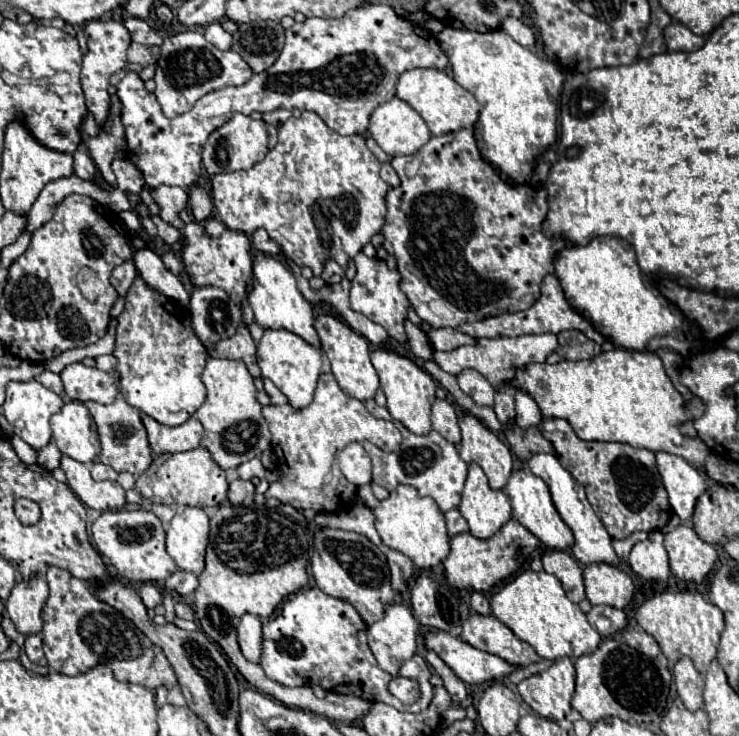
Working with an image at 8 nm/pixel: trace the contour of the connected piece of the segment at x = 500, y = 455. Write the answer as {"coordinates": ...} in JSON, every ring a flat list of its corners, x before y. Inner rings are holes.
{"coordinates":[[473,415,459,419,461,427,461,445,459,455,465,463,477,463,487,479,491,489,505,489,507,479,513,471,513,457,509,447,485,427,485,423]]}

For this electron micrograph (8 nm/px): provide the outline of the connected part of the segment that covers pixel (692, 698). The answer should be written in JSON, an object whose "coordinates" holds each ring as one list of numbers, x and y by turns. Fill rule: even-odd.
{"coordinates":[[683,657,673,667,673,679,677,685,677,693,683,701,683,705,689,711,697,711,703,707,703,687,705,677,695,669,693,661,689,657]]}

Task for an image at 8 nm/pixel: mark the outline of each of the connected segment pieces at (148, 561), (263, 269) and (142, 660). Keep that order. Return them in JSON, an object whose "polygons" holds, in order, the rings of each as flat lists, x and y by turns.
{"polygons":[[[105,511,91,527,97,551,115,567,117,575,135,581,151,583,165,581,177,571,175,561,165,551,165,529,161,521,147,511]],[[259,253,255,263,253,263,253,277,255,277,255,287,247,295,247,301,249,301,249,305,255,313,255,321,263,329,285,329,285,331,291,331,291,333,299,335,309,345,321,347,319,335,317,335,315,325,313,325,315,315,313,315,313,309,311,309,311,303,297,289,295,275,287,269,287,265,281,263,275,257,271,257,271,255]],[[51,567,47,571,49,599,43,607,43,651,49,667,65,675,81,675,95,665,107,665,117,681,137,683,153,691,159,685,171,689,177,685,177,675,167,657,147,641,147,637,127,621,117,609,97,599,89,587,67,573,65,569]]]}

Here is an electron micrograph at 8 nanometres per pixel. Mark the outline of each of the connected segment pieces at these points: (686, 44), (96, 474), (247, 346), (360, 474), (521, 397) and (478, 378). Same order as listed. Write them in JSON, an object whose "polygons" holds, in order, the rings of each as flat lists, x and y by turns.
{"polygons":[[[677,21,667,25,663,35,665,35,665,43,669,51,697,51,703,47,703,41,705,41,703,37,695,35,691,29,687,29,685,25]],[[97,461,97,463,91,465,91,477,95,481,105,481,105,479,117,479,117,473,109,465,103,465,103,463]],[[241,321,237,333,233,337,229,337,227,341,219,341,219,345,215,345,215,349,211,351,211,355,219,357,219,359,237,359,237,361,243,361,247,365,249,373,253,377,259,377,261,371,257,367,255,351,257,351,255,349,255,341,251,339,247,325]],[[351,443,337,455,341,473,355,487,371,483,371,459,367,457,361,443]],[[515,391,515,411,517,411,515,423,521,429,535,427,535,425,539,425,539,421,543,421,537,403,527,393,523,393,523,391]],[[467,369,463,373,459,373,457,377,459,387,465,395,469,395,479,407,493,407,493,399,495,399,495,387,477,371]]]}

